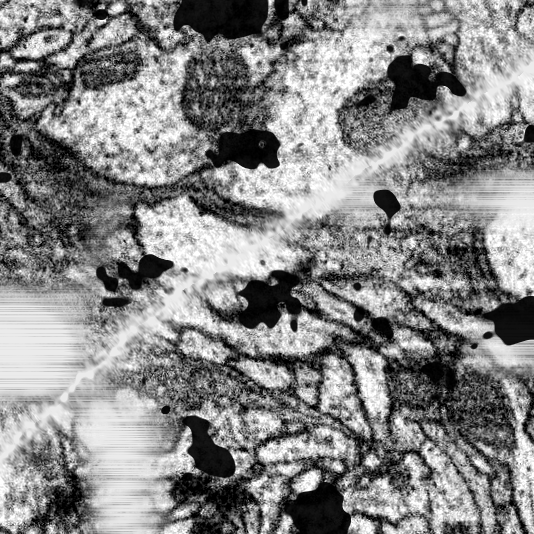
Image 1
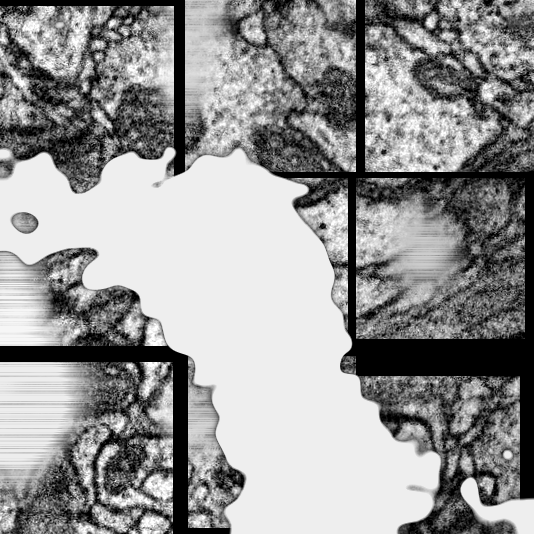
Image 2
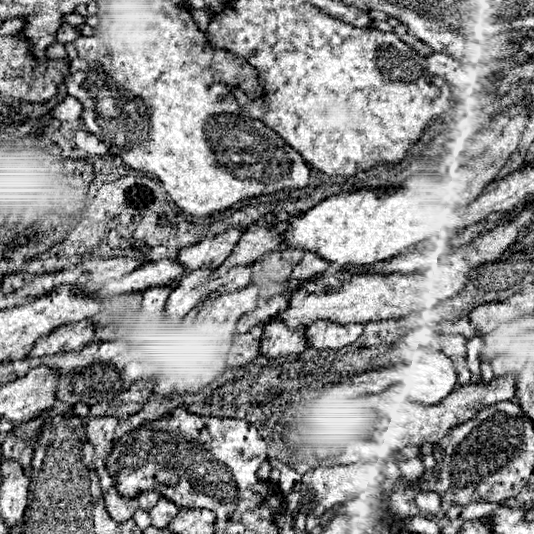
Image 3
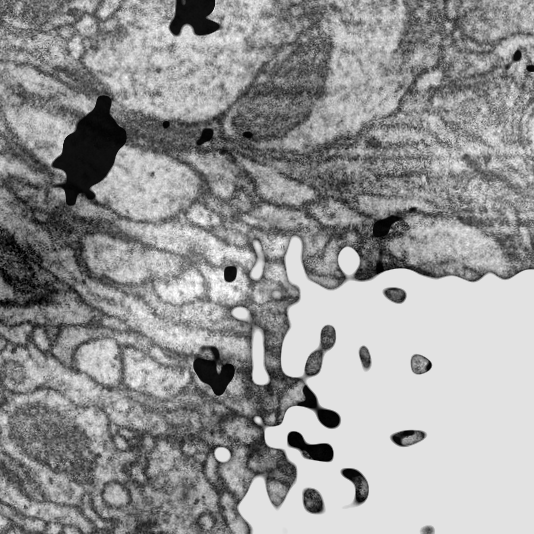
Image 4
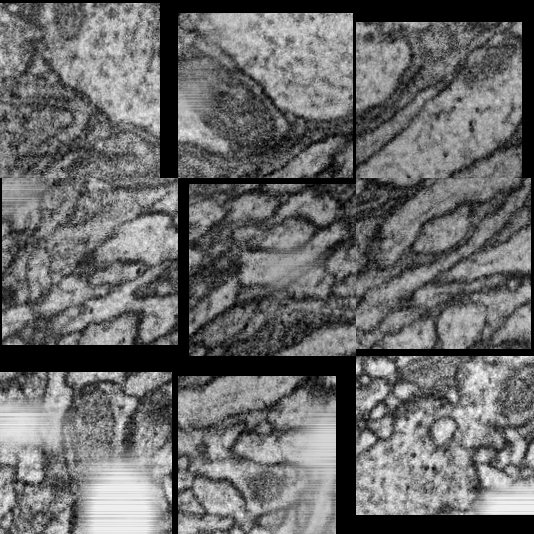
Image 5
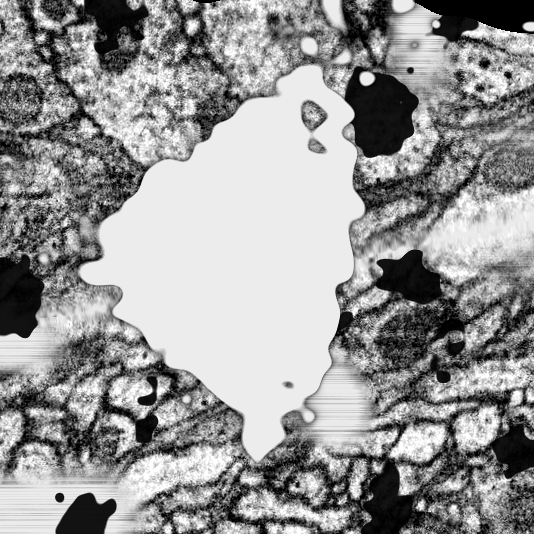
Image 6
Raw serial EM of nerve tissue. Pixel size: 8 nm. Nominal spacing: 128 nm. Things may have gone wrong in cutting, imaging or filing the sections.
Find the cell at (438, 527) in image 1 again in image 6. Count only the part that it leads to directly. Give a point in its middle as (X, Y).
(206, 396)

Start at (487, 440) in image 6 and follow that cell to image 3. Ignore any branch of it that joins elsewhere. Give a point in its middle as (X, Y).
(431, 376)

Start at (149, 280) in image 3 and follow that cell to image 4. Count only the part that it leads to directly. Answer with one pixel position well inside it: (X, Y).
(330, 213)

